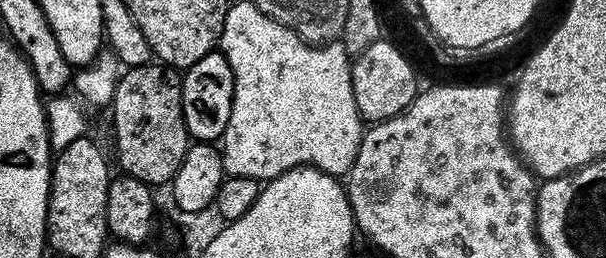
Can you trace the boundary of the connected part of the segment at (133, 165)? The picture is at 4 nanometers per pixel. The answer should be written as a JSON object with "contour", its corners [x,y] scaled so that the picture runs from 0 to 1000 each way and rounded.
{"contour":[[[219,252],[200,279],[185,372],[182,434],[198,655],[249,725],[276,721],[287,694],[314,558],[300,446],[299,310],[299,287],[281,252]]]}

